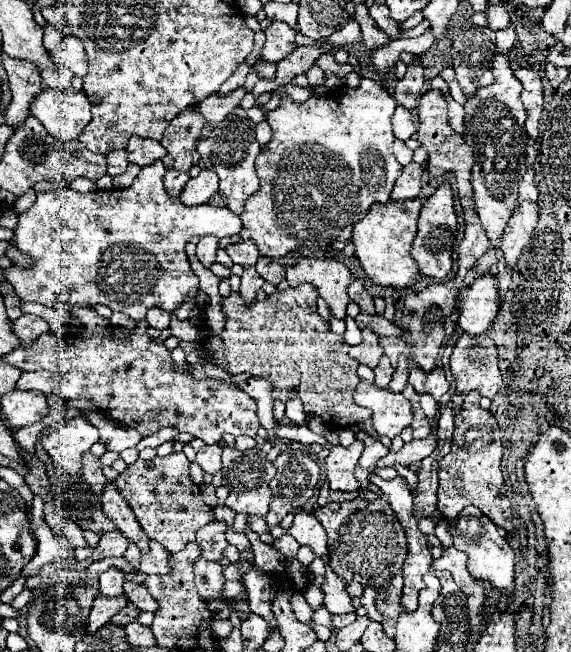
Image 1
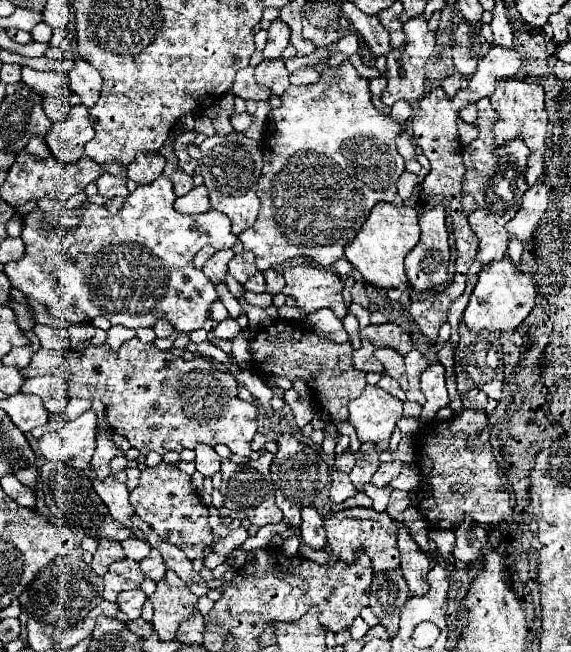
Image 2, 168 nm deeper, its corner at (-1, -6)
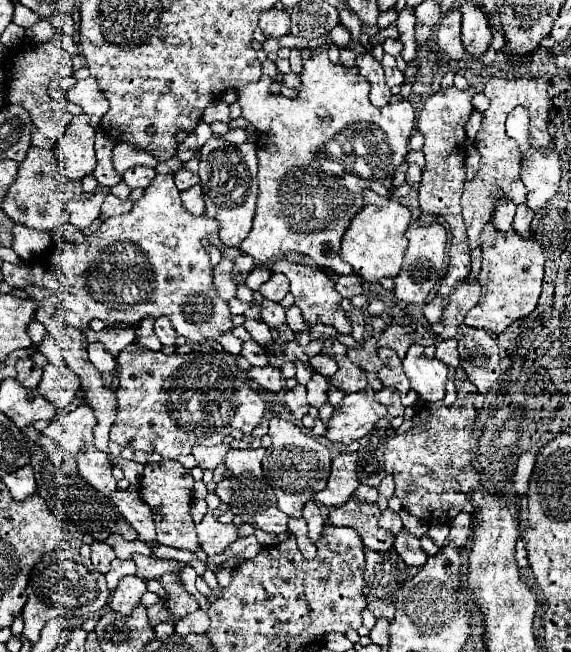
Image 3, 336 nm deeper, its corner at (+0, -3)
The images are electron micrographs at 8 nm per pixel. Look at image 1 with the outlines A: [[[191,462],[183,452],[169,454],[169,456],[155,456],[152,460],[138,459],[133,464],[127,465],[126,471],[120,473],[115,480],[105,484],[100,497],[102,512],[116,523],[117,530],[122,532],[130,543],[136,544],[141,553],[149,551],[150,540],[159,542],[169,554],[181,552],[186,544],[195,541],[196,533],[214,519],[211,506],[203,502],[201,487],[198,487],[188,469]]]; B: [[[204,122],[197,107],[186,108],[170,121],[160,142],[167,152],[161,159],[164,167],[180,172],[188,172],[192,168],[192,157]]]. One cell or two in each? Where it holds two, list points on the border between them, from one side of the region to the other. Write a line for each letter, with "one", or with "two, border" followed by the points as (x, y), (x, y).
A: two, border (114, 480), (119, 494), (127, 502), (135, 519), (151, 539)
B: one

